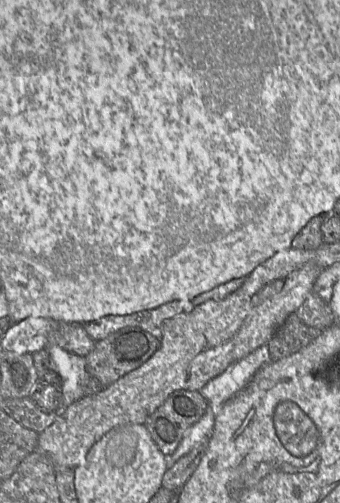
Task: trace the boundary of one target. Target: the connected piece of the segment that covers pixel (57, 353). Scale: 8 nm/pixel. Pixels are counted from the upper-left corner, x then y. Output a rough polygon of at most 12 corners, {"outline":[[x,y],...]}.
{"outline":[[47,346],[49,369],[61,377],[59,416],[85,396],[92,376],[85,357]]}

